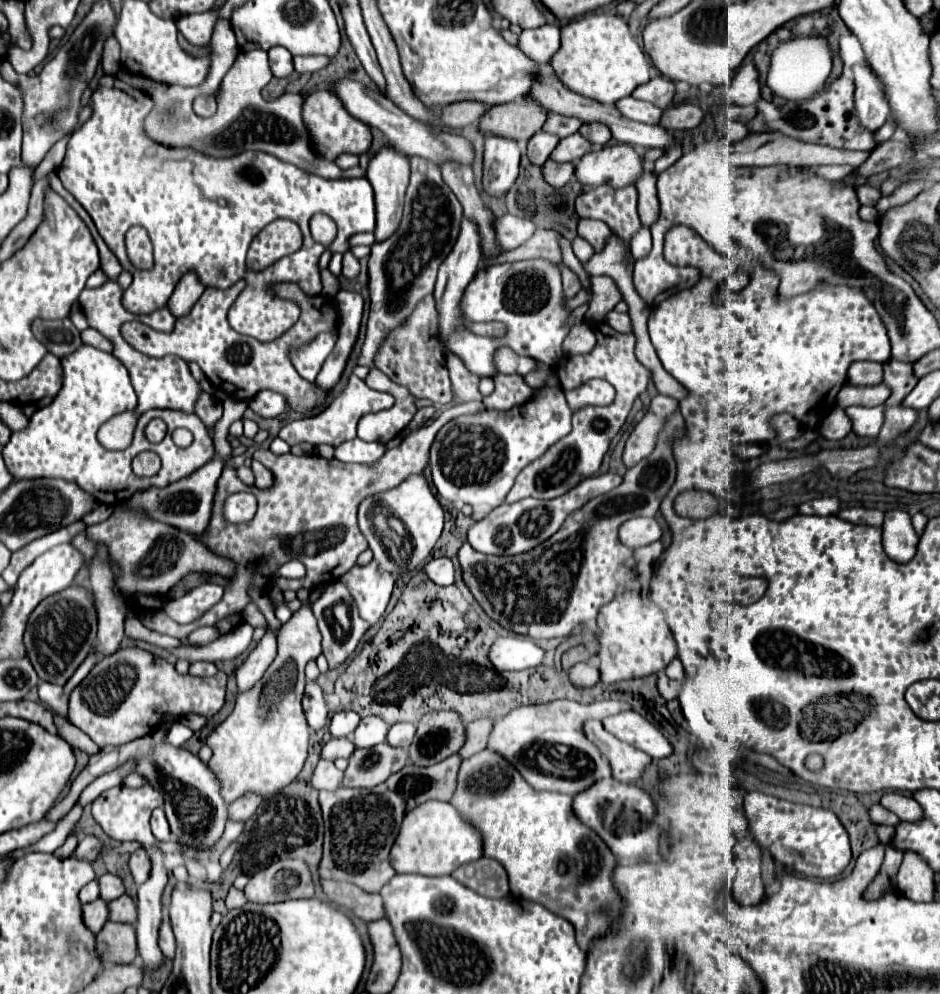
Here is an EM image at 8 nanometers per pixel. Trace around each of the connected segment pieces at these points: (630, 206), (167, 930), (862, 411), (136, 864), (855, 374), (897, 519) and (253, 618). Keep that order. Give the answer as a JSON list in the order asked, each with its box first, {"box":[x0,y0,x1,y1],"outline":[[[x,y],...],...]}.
[{"box":[576,186,640,244],"outline":[[[598,186],[576,198],[576,212],[580,218],[596,218],[606,222],[612,232],[628,244],[632,234],[640,228],[636,200],[638,194],[634,186],[622,190]]]},{"box":[158,918,176,960],"outline":[[[166,918],[160,926],[160,940],[158,940],[160,948],[162,948],[162,954],[168,958],[168,960],[174,960],[174,952],[176,952],[176,940],[174,940],[174,934],[172,934],[172,926],[170,926],[170,920]]]},{"box":[846,406,882,436],"outline":[[[848,406],[846,414],[852,420],[854,432],[858,436],[876,436],[882,428],[882,406],[878,408],[862,408],[862,406]]]},{"box":[130,850,150,886],"outline":[[[144,850],[132,852],[132,856],[130,856],[130,872],[134,876],[136,886],[140,886],[140,884],[144,884],[148,880],[148,876],[150,876],[150,856],[148,856],[148,852],[144,852]]]},{"box":[848,362,882,386],"outline":[[[854,362],[848,368],[848,384],[860,384],[860,386],[870,386],[870,384],[880,384],[882,382],[882,364],[878,362]]]},{"box":[882,512,918,564],"outline":[[[888,512],[882,524],[884,552],[900,564],[906,564],[916,554],[918,534],[908,512]]]},{"box":[244,604,266,626],"outline":[[[248,604],[248,606],[246,606],[246,610],[244,610],[244,618],[246,618],[246,622],[252,624],[252,626],[266,624],[266,622],[264,622],[264,616],[260,614],[260,610],[258,610],[254,604]]]}]

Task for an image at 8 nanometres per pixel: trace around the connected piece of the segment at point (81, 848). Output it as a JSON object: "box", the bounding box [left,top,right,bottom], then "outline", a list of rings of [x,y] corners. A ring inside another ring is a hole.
{"box":[74,836,102,862],"outline":[[[84,836],[84,838],[80,840],[74,856],[76,856],[78,860],[82,860],[82,862],[94,862],[94,858],[96,858],[98,852],[100,852],[100,848],[102,848],[102,846],[100,846],[100,842],[98,842],[94,836]]]}

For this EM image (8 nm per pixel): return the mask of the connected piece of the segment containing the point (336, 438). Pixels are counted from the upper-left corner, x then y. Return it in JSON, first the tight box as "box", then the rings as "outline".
{"box":[280,374,394,446],"outline":[[[352,374],[350,380],[348,380],[348,384],[346,384],[346,388],[330,402],[330,406],[324,412],[320,412],[316,416],[310,416],[310,418],[302,418],[302,420],[294,420],[294,422],[286,424],[280,430],[280,438],[284,442],[288,442],[290,446],[298,444],[298,442],[310,442],[312,446],[318,446],[318,444],[340,446],[342,442],[356,438],[356,424],[358,424],[360,416],[392,408],[392,404],[394,404],[394,398],[390,394],[368,388],[364,384],[364,380],[360,380],[360,378],[356,378]]]}

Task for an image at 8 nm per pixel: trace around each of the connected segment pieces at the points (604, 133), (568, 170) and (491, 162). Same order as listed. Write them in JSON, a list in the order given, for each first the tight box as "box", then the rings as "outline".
[{"box":[578,122,612,148],"outline":[[[590,122],[590,124],[582,124],[582,128],[578,130],[586,140],[590,140],[596,148],[606,146],[612,140],[612,132],[606,124],[602,122]]]},{"box":[544,160,574,188],"outline":[[[546,160],[544,162],[544,178],[554,188],[566,186],[570,180],[574,180],[574,162],[558,164],[554,160]]]},{"box":[484,134,520,196],"outline":[[[488,134],[484,146],[484,188],[492,196],[504,196],[518,176],[520,146],[510,138]]]}]

